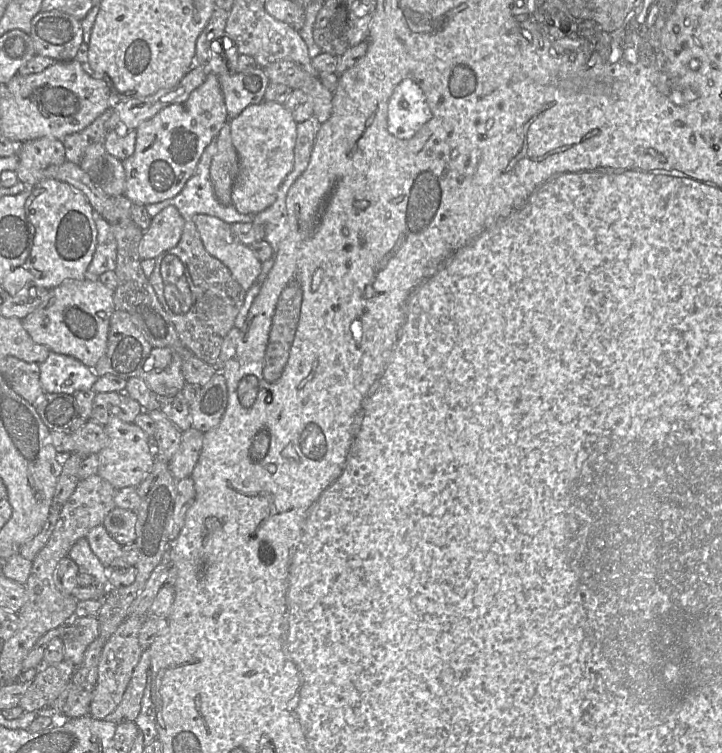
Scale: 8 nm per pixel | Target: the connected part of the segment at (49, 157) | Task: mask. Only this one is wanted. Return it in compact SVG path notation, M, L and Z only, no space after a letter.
M41 137L28 142L23 142L23 146L18 152L18 157L19 157L19 164L15 172L18 177L18 180L24 183L26 186L34 185L44 179L52 179L52 178L45 178L44 171L49 166L61 165L66 160L65 149L62 141L60 139L52 138L52 137Z

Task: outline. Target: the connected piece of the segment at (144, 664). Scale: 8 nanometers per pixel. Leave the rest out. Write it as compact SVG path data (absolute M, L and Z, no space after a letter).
M144 650L132 673L122 701L117 708L106 717L106 720L112 721L117 725L124 722L135 722L141 711L142 698L148 682L148 675L150 675L150 668L150 652L149 650Z

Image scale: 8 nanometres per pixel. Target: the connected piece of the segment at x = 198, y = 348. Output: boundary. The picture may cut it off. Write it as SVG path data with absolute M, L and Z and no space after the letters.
M193 220L185 221L178 244L155 259L149 282L170 316L181 342L198 358L216 365L223 340L234 327L246 291L228 268L204 248Z

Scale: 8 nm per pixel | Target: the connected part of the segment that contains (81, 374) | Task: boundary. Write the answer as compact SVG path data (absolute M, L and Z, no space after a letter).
M52 351L39 368L40 384L45 393L74 395L78 391L90 390L98 379L94 369L71 356Z

